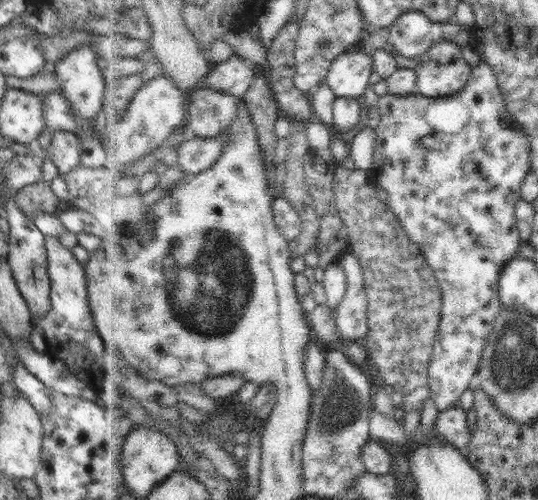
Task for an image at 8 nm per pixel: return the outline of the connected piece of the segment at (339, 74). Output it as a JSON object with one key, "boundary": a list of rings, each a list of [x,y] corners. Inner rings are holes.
{"boundary":[[[346,52],[334,62],[327,80],[338,97],[366,94],[375,71],[375,59],[366,52]]]}

